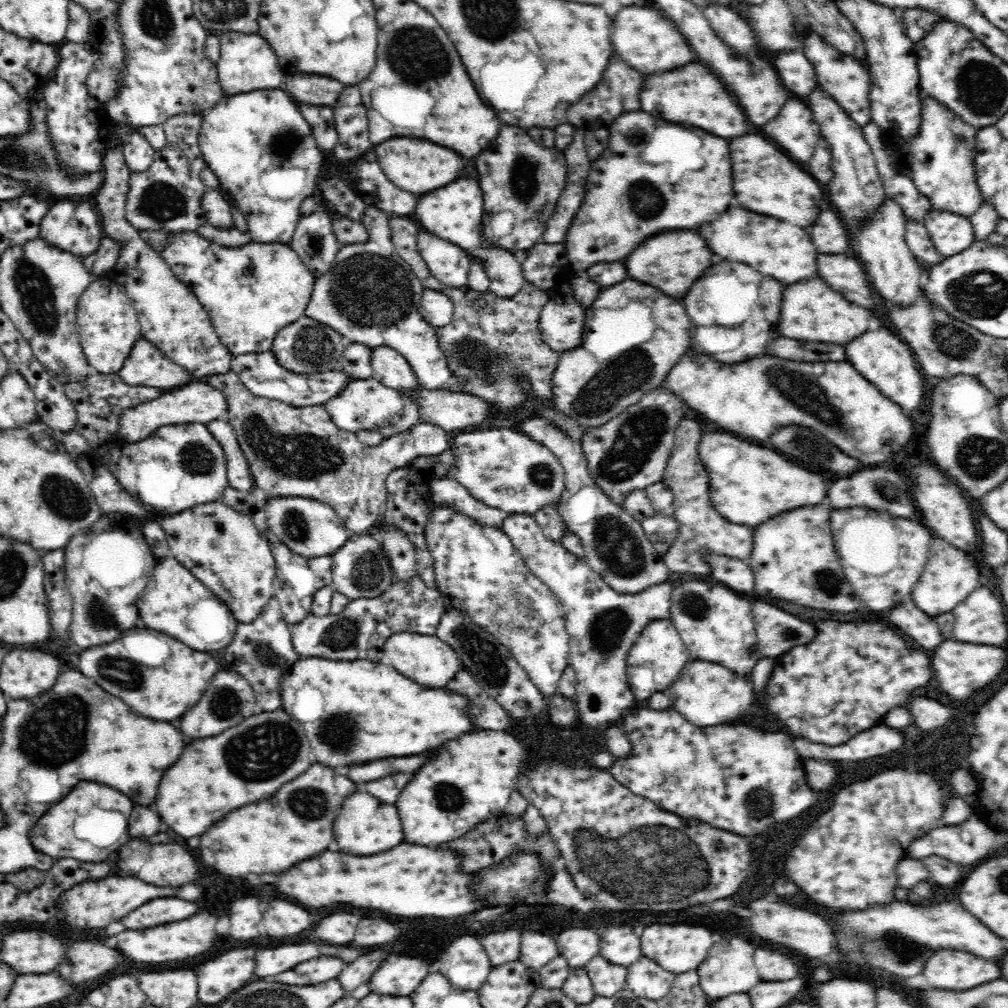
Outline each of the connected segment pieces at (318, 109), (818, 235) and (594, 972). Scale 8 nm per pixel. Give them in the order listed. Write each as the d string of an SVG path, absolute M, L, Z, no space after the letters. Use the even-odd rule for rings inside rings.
M298 102L298 109L311 126L316 143L321 150L330 150L336 146L338 137L334 129L334 117L331 107L316 106Z
M822 210L812 226L806 226L808 234L812 236L818 252L822 254L842 254L850 246L848 232L844 230L844 224L834 212Z
M594 957L586 966L595 995L610 998L626 986L628 969L608 962L604 957Z

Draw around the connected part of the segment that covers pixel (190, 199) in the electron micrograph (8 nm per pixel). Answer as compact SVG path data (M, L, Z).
M194 113L166 120L163 124L166 144L161 149L155 149L150 170L131 174L125 214L126 221L138 231L197 232L199 227L208 223L201 202L204 194L214 189L204 185L200 177L200 172L207 166L198 142L202 121L203 116Z

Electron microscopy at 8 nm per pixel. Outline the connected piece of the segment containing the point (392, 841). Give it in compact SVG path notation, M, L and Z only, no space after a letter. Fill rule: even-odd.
M354 790L344 798L340 814L336 814L334 838L342 852L350 852L356 856L370 856L398 846L404 840L404 834L396 806L384 804L364 790Z

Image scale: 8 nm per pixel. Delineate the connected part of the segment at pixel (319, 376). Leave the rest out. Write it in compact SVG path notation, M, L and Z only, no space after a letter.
M272 351L243 354L231 360L231 370L249 388L252 394L274 401L285 402L295 407L324 406L331 398L338 396L353 378L338 369L320 371L314 374L296 374L280 366Z

